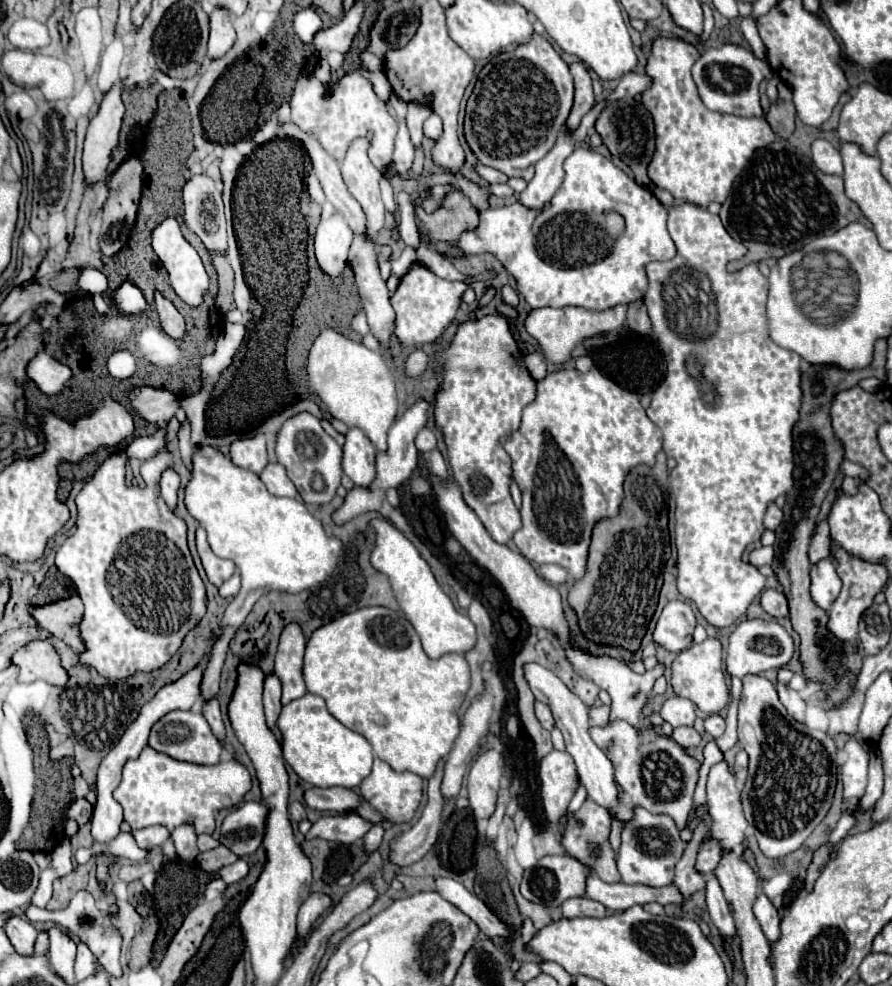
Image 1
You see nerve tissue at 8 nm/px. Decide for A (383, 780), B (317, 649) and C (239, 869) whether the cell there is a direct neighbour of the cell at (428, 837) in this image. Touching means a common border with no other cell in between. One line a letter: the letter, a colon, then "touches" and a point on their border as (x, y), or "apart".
A: touches (424, 796)
B: touches (435, 768)
C: apart

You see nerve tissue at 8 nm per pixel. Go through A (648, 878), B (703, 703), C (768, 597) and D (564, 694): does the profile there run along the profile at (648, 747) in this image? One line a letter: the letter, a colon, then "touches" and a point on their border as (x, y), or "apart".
A: touches (659, 813)
B: apart
C: apart
D: touches (605, 753)

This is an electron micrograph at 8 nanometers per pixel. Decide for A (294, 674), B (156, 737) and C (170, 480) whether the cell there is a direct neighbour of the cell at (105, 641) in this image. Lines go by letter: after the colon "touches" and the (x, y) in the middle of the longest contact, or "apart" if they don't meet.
A: apart
B: apart
C: touches (164, 499)

